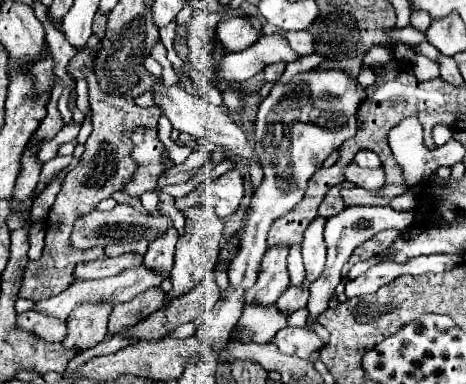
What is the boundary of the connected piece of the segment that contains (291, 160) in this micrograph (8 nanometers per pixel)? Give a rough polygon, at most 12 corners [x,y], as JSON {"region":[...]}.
{"region":[[344,71],[298,73],[260,103],[252,195],[230,287],[194,321],[218,353],[268,251],[358,129],[366,89]]}

